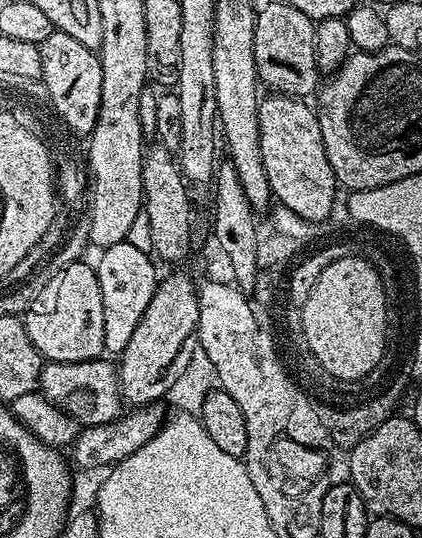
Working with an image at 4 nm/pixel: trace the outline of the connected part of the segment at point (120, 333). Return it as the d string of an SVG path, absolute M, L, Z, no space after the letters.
M126 241L103 248L99 255L100 260L95 260L94 266L98 285L102 289L104 349L109 356L119 357L130 342L138 321L142 321L142 313L146 313L150 297L154 297L158 274L156 275L156 267L152 264L153 256L142 249L134 249L134 245Z

